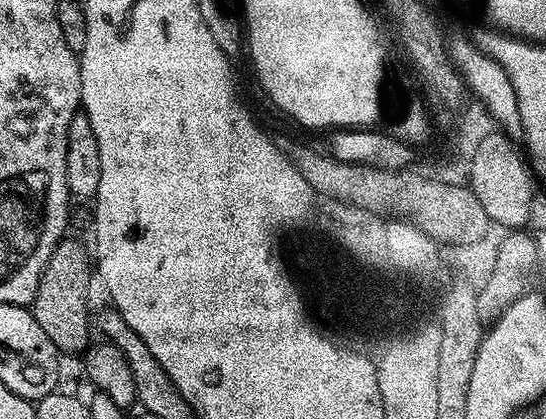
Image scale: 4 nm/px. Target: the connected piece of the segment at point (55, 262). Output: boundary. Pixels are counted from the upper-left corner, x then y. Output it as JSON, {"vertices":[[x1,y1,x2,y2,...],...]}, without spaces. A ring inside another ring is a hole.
{"vertices":[[66,236,57,243,41,273,31,309,35,320,39,320,39,328,51,336,58,352,84,351,90,345,89,310,85,307,85,297,89,294,89,270,91,274,90,255,89,258,85,255,84,248,72,236]]}

